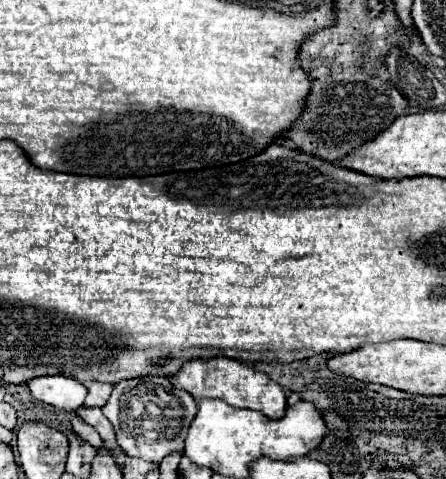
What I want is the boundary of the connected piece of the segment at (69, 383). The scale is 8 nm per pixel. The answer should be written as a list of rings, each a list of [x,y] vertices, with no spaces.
[[[64,375],[30,379],[26,385],[28,385],[32,397],[36,397],[38,401],[44,401],[48,405],[54,405],[54,407],[66,409],[66,411],[80,409],[84,403],[84,397],[88,393],[82,383],[78,383],[72,377],[64,377]]]

